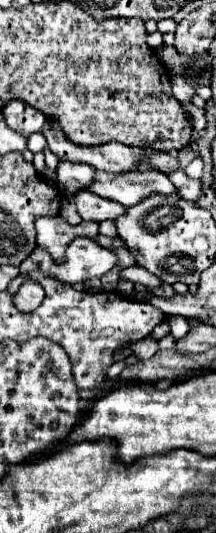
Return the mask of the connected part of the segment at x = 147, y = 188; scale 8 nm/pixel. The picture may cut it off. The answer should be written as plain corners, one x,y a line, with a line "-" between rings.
97,171
97,181
93,183
93,193
123,203
125,207
137,205
149,195
177,195
177,189
169,181
165,173
125,173
125,175
115,175
115,173
101,173

